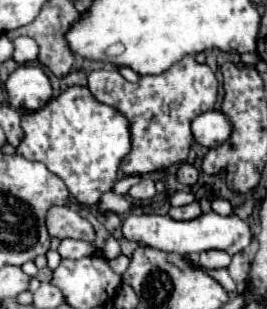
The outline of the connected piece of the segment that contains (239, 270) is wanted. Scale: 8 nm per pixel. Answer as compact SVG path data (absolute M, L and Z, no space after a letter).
M239 252L233 256L229 264L229 274L237 284L243 284L249 276L249 256L245 252Z

